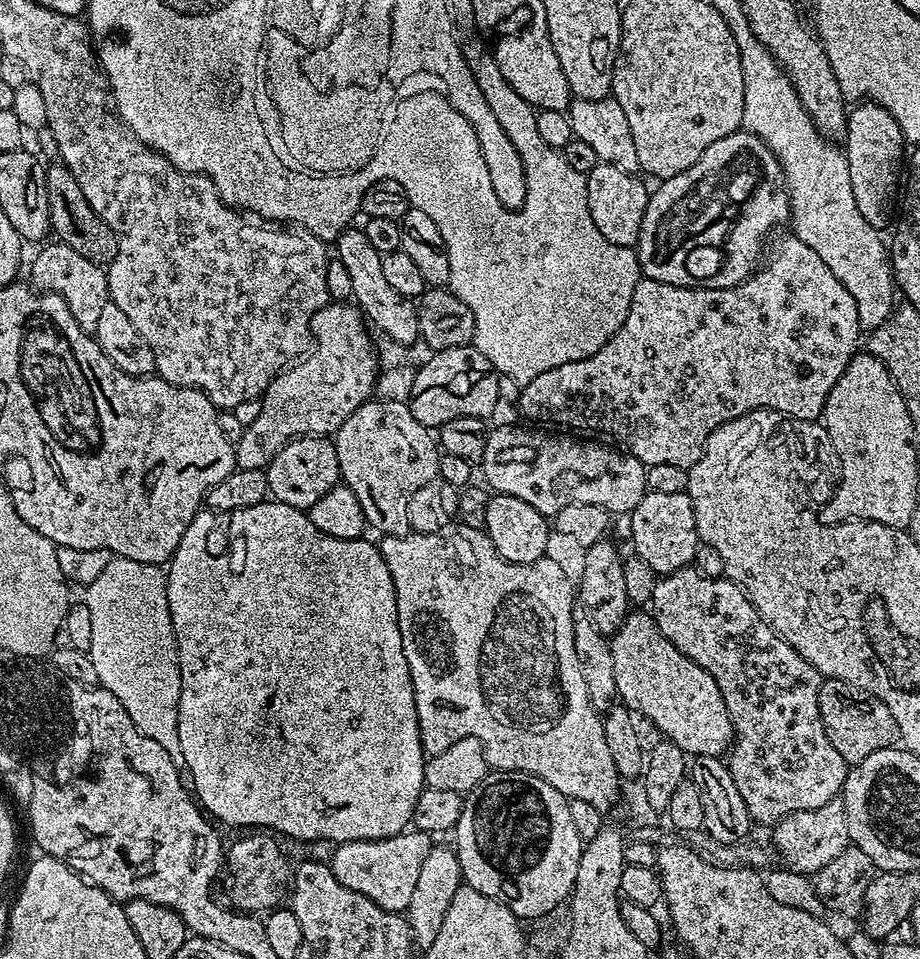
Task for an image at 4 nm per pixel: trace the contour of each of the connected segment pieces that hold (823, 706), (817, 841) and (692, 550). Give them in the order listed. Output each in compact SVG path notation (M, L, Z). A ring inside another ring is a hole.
M825 679L820 686L818 694L818 710L822 718L822 726L826 730L826 738L830 738L830 746L842 754L844 761L851 765L861 764L870 754L874 754L883 748L893 747L897 743L898 733L896 719L892 711L875 696L869 696L847 684L844 680Z
M837 798L826 802L826 806L818 806L814 810L802 810L777 820L772 832L772 844L781 856L783 867L791 872L815 874L826 866L826 862L838 858L842 850L849 847L846 830L846 810L843 799Z
M687 491L645 492L642 502L630 513L632 520L631 551L654 570L657 577L668 576L680 568L687 568L695 561L696 549L700 547L700 535L694 522L694 506Z

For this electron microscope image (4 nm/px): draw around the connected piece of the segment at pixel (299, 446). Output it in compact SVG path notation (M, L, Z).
M298 436L295 440L289 440L282 450L278 450L278 454L274 454L266 471L271 499L305 510L312 508L322 494L341 483L338 450L327 436Z

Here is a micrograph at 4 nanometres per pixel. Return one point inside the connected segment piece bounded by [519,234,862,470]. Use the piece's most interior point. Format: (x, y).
(686, 360)

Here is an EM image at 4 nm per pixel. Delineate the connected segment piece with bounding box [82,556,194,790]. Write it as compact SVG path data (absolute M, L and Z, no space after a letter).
M118 556L109 562L106 570L94 582L90 582L83 594L82 601L90 608L93 634L87 653L98 673L99 687L110 690L110 694L122 702L126 714L130 714L130 722L134 722L143 736L154 738L154 742L158 742L158 746L170 754L170 762L174 762L182 786L194 789L190 766L186 766L186 758L182 758L182 746L178 742L178 698L182 694L182 678L174 626L168 609L168 578L165 569L158 564L134 562L130 558Z

